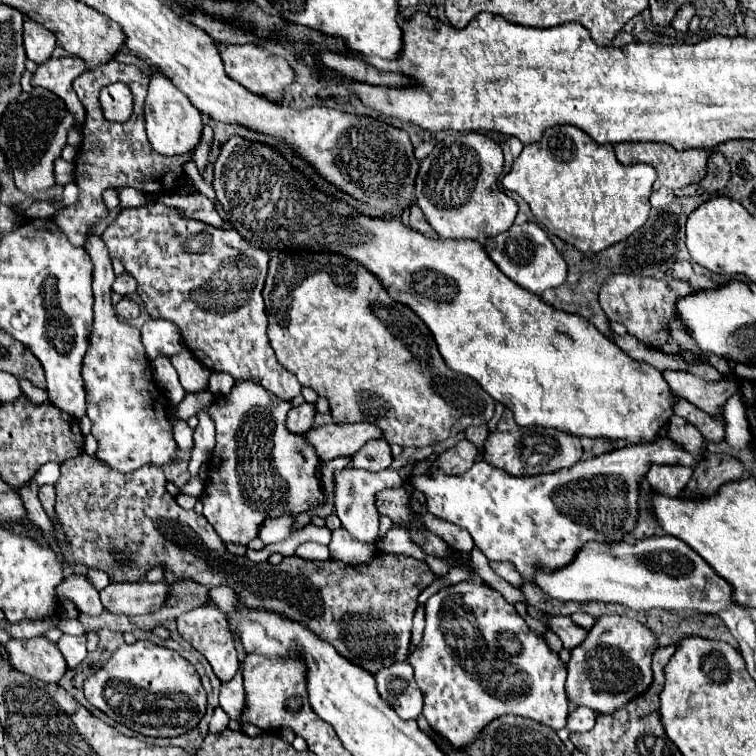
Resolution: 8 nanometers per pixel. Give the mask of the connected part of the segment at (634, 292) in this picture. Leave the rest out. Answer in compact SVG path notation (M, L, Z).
M610 276L602 290L600 290L600 306L606 312L610 322L620 322L628 328L632 336L642 340L646 346L670 352L670 354L684 354L686 360L704 360L710 362L718 372L728 374L726 360L718 356L704 358L698 348L694 348L694 340L686 334L682 322L676 316L674 302L682 296L688 296L692 292L690 284L676 278L644 278L644 276Z

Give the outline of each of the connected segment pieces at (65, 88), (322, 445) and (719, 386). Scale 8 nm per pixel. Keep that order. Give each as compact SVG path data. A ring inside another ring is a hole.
M66 56L66 58L46 60L44 64L38 66L38 70L32 78L34 86L46 88L46 90L58 94L66 102L66 108L72 112L75 118L75 126L78 126L80 130L84 125L86 112L82 103L78 100L76 92L72 90L72 82L82 72L86 72L84 60L80 60L76 56Z
M370 422L358 424L326 424L306 432L306 438L314 444L320 460L332 460L336 456L354 456L368 440L384 438L384 432Z
M662 372L664 380L670 384L672 392L686 398L706 414L718 414L726 400L738 390L738 376L728 376L718 382L706 382L698 376L686 372Z

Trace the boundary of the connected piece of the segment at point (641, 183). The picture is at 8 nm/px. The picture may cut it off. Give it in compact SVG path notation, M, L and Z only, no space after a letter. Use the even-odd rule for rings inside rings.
M556 126L548 128L540 142L524 146L510 172L502 178L502 186L518 192L528 202L538 222L546 226L554 236L574 244L580 252L600 252L606 250L606 246L622 242L648 220L648 196L652 192L654 180L656 172L648 164L624 166L618 162L612 146L594 144L594 140L590 140L590 136L586 136L586 132L582 132L580 128Z

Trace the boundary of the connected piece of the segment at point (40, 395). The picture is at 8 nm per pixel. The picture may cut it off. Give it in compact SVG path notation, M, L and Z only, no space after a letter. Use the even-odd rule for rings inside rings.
M18 378L18 382L20 382L20 388L22 388L22 392L32 400L32 402L36 402L36 404L42 404L42 402L48 402L48 396L46 396L46 392L44 390L40 390L40 388L34 388L30 382L26 382L26 380L22 380L22 378Z

